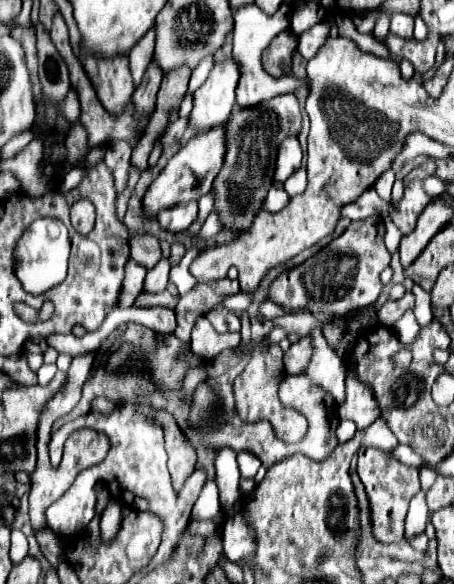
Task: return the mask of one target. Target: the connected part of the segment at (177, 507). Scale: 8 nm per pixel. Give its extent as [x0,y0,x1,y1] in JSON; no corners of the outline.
[45,401,207,559]

